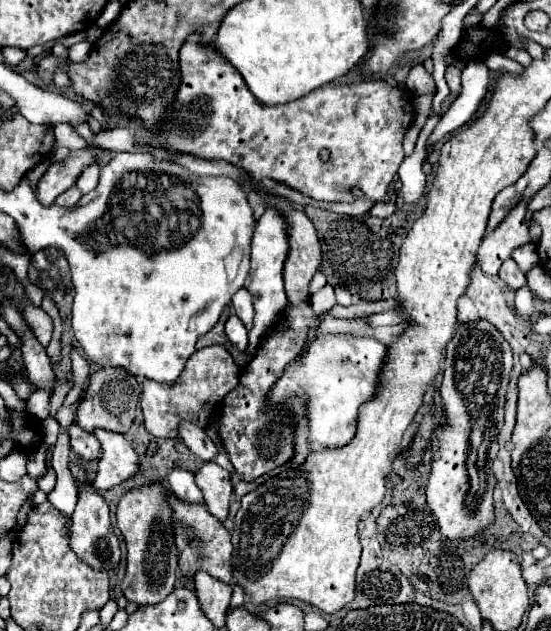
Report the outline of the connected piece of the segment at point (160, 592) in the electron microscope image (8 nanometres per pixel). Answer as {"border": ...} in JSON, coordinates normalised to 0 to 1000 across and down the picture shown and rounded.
{"border":[[[272,765],[229,781],[214,797],[214,838],[229,857],[229,908],[218,924],[229,952],[250,962],[283,959],[298,952],[319,924],[323,876],[316,867],[316,848],[309,832],[309,803],[301,797],[301,772],[294,765]]]}

